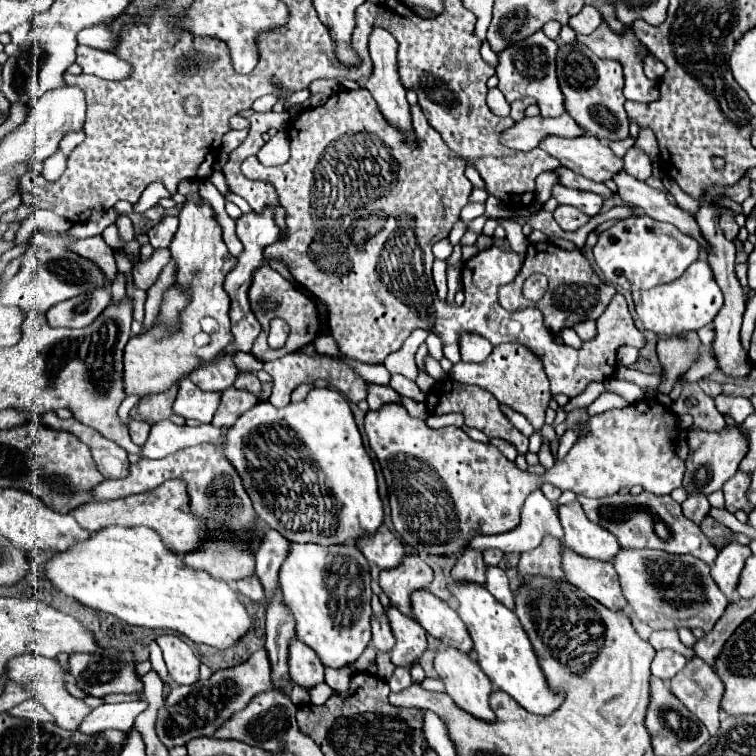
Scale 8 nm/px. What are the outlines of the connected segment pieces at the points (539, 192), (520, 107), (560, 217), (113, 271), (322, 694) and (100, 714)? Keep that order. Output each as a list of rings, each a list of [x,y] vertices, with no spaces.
[[[540,173],[536,177],[536,199],[544,205],[552,197],[552,187],[558,185],[558,175],[556,173]]]
[[[525,97],[520,100],[516,100],[511,104],[511,118],[517,122],[524,118],[524,112],[526,108],[531,104],[537,104],[531,97]]]
[[[558,205],[554,211],[554,219],[564,231],[576,231],[578,227],[582,227],[584,223],[590,221],[588,215],[584,215],[582,211],[578,211],[576,207],[570,207],[570,205]]]
[[[90,237],[84,241],[74,241],[70,245],[70,251],[92,261],[104,273],[109,283],[113,283],[118,272],[116,261],[114,261],[114,251],[104,243],[102,237]]]
[[[320,683],[320,685],[316,685],[314,689],[310,689],[310,701],[312,701],[314,705],[324,705],[330,695],[332,695],[332,689],[330,689],[326,683]]]
[[[144,699],[130,701],[130,703],[118,703],[118,705],[102,705],[96,707],[80,725],[80,731],[86,735],[94,735],[106,729],[118,729],[118,731],[130,731],[134,725],[134,719],[146,711],[148,703]]]

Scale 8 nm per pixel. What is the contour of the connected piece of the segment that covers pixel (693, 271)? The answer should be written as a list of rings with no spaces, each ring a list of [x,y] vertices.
[[[698,259],[696,263],[692,263],[680,279],[648,291],[636,291],[632,293],[632,297],[636,313],[642,319],[644,327],[662,337],[672,337],[684,331],[698,331],[700,327],[712,323],[722,307],[722,291],[706,259]]]

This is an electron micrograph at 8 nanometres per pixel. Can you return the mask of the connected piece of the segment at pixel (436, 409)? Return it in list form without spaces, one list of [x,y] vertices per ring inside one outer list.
[[[450,377],[442,379],[442,381],[436,381],[436,385],[426,393],[426,407],[432,415],[444,415],[444,413],[462,413],[464,415],[464,421],[468,427],[476,427],[480,429],[482,433],[486,433],[488,437],[498,437],[498,439],[504,439],[508,443],[512,443],[516,449],[518,449],[518,455],[526,455],[528,453],[528,437],[524,437],[512,423],[510,419],[500,411],[500,405],[498,401],[484,389],[476,387],[476,385],[462,385]]]

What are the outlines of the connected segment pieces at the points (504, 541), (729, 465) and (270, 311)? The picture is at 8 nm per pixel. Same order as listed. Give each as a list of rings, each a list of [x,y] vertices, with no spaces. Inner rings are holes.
[[[532,491],[522,509],[522,521],[514,531],[492,537],[474,537],[466,547],[476,551],[494,547],[504,553],[524,553],[534,549],[544,535],[562,539],[562,527],[556,513],[552,511],[552,503],[544,497],[544,493]]]
[[[738,423],[726,425],[718,433],[708,433],[696,425],[688,431],[688,459],[686,459],[686,475],[684,475],[684,487],[686,491],[704,491],[704,495],[710,495],[716,489],[722,489],[722,485],[738,471],[740,461],[748,453],[748,437],[742,433],[742,427]]]
[[[268,265],[260,267],[254,273],[254,281],[252,281],[252,287],[250,287],[250,305],[252,305],[252,311],[254,311],[256,319],[262,325],[262,333],[256,337],[256,343],[252,345],[250,353],[260,361],[272,361],[272,359],[284,357],[286,353],[294,353],[294,351],[310,345],[320,333],[320,319],[318,319],[316,303],[310,297],[306,297],[304,293],[300,293],[298,289],[294,289],[280,273],[272,271]],[[272,315],[280,315],[290,325],[290,337],[288,337],[286,345],[282,349],[278,349],[278,351],[272,351],[270,347],[266,347],[268,345],[266,343],[266,339],[268,339],[268,323],[270,323]]]

